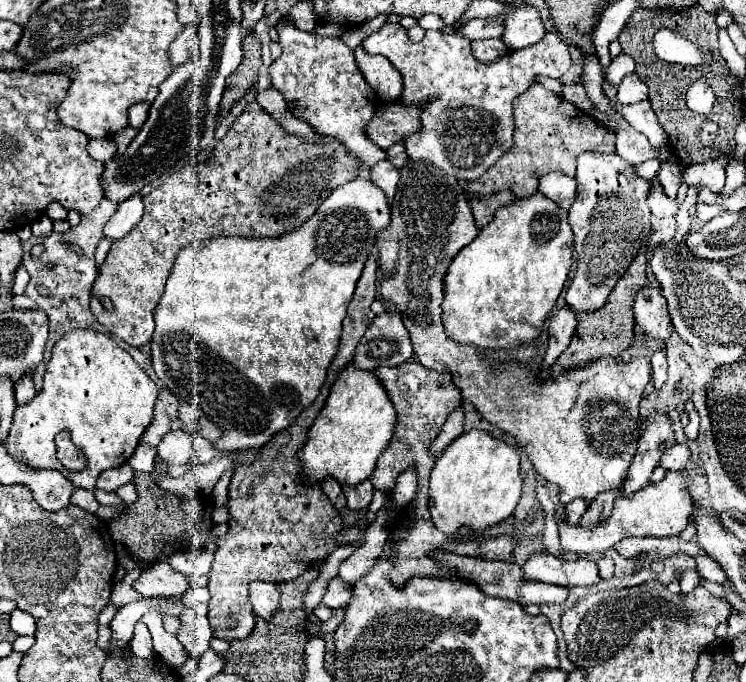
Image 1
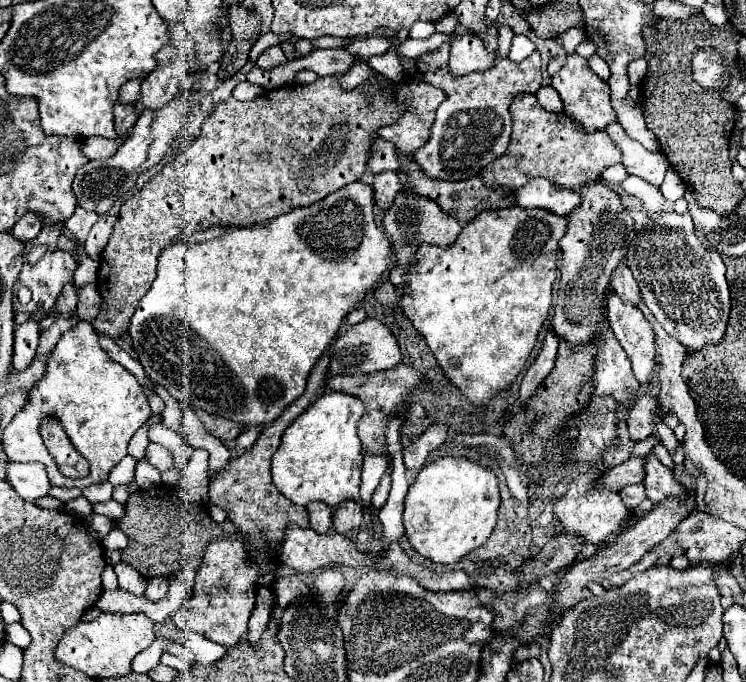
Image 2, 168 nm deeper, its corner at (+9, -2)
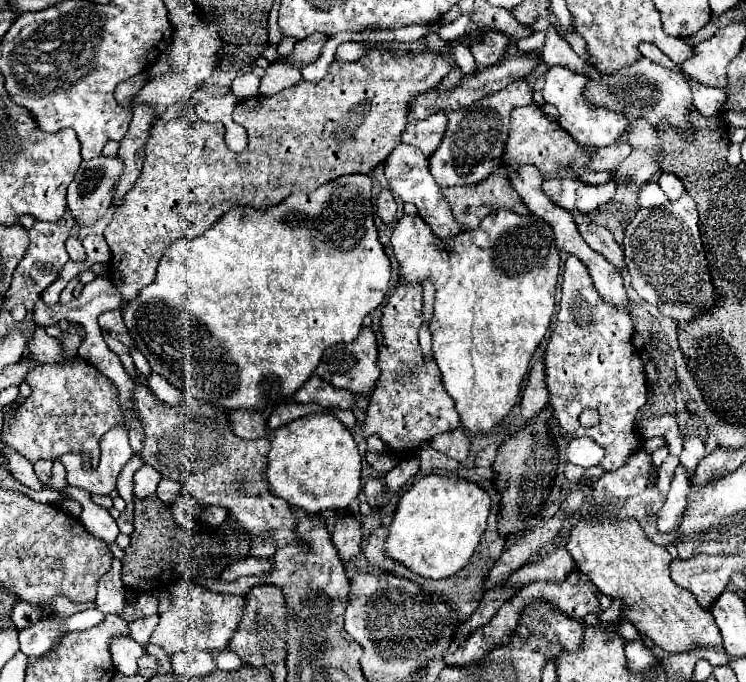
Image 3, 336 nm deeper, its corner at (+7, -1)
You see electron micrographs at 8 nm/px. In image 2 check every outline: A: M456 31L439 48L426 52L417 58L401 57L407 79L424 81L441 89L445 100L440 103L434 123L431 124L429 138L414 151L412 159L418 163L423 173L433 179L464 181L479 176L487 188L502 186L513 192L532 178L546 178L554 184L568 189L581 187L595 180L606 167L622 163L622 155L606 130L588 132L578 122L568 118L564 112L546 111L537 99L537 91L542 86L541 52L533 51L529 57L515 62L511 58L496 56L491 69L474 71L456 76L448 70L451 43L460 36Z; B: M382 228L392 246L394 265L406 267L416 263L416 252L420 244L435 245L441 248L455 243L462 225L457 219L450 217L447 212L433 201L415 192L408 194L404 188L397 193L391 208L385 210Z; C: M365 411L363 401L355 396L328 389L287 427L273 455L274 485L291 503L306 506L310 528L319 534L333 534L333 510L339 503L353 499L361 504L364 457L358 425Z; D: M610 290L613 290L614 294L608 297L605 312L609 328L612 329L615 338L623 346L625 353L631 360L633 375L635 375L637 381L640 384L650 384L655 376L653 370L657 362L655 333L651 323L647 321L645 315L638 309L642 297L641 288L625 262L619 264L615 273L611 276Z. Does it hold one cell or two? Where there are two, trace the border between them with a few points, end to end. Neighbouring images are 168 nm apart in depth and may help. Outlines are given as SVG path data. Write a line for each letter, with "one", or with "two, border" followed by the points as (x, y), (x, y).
A: two, border (535, 94), (519, 92), (512, 99), (508, 107), (511, 119), (508, 145), (478, 175)
B: one
C: two, border (305, 505), (317, 499), (324, 501), (333, 508)
D: two, border (614, 294), (624, 302), (629, 302), (637, 308)

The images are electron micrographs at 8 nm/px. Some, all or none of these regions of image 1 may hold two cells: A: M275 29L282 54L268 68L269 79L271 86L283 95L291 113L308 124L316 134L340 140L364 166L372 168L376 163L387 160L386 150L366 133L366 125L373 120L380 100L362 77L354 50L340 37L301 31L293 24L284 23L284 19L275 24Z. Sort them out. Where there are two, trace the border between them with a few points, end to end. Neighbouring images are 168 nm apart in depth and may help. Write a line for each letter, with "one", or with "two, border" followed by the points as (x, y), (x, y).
A: one

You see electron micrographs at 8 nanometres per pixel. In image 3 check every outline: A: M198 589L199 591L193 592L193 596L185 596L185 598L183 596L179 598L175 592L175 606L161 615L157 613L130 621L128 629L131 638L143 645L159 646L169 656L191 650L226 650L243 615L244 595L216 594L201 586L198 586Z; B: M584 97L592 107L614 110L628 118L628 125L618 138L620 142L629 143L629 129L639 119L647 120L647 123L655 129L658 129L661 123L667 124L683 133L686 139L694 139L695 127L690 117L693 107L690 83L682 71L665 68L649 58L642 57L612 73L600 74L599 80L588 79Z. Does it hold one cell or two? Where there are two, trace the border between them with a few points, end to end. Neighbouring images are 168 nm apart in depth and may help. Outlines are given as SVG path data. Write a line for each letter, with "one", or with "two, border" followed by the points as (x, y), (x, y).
A: two, border (160, 615), (148, 638), (150, 643)
B: one

